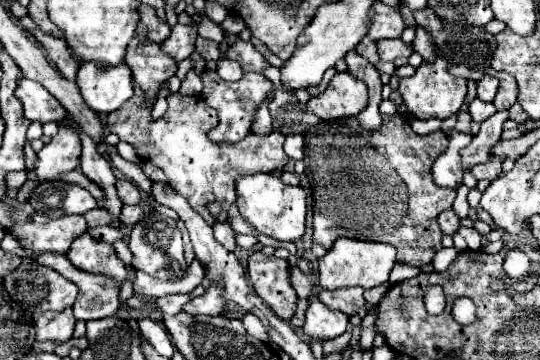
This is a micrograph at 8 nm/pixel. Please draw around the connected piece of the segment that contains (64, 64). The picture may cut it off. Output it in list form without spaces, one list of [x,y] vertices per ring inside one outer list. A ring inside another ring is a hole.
[[[30,16],[20,18],[20,24],[44,46],[44,50],[48,52],[48,58],[64,74],[64,78],[74,80],[76,78],[76,70],[78,70],[78,62],[72,62],[72,58],[68,58],[68,48],[64,46],[64,40],[58,40],[58,38],[46,34],[46,32],[42,32],[40,26]]]

